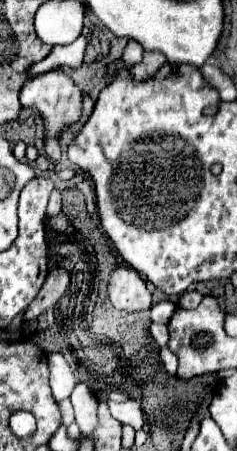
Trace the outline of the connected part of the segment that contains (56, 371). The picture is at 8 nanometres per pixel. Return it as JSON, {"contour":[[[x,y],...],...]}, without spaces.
{"contour":[[[60,353],[48,355],[48,365],[50,365],[50,387],[54,393],[56,401],[68,399],[72,389],[76,387],[76,375],[72,367],[66,363],[66,359]]]}

